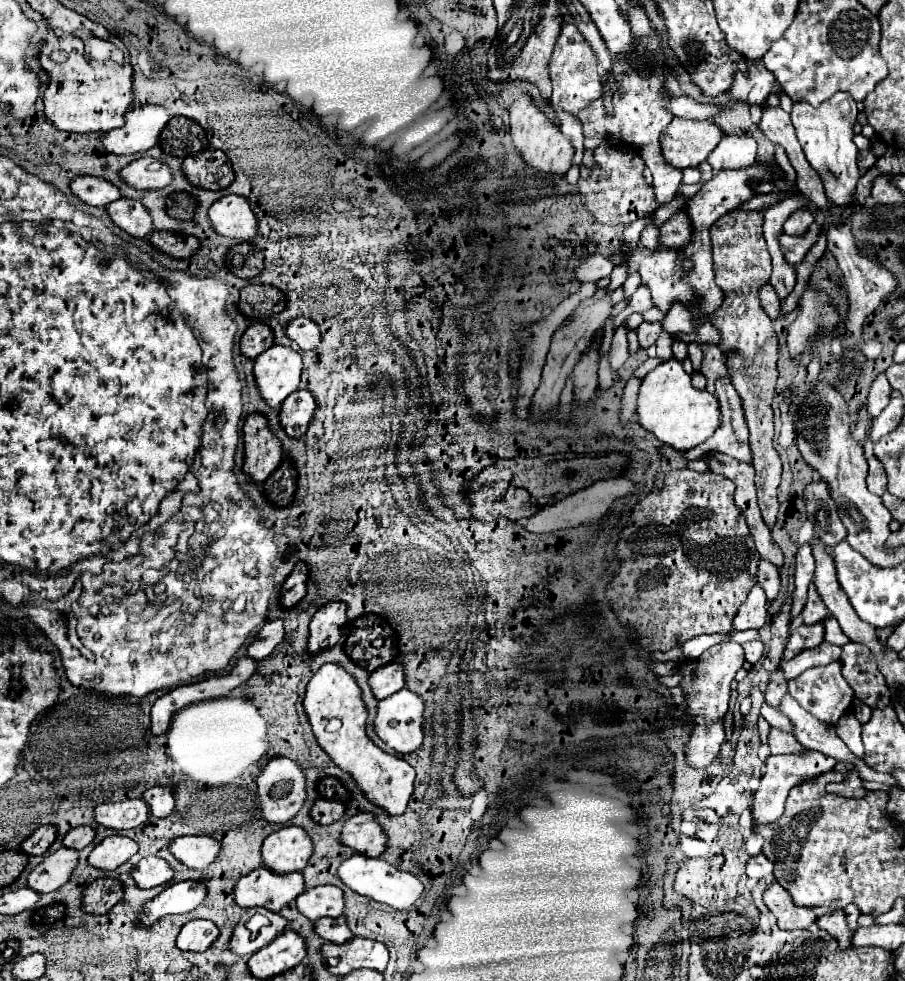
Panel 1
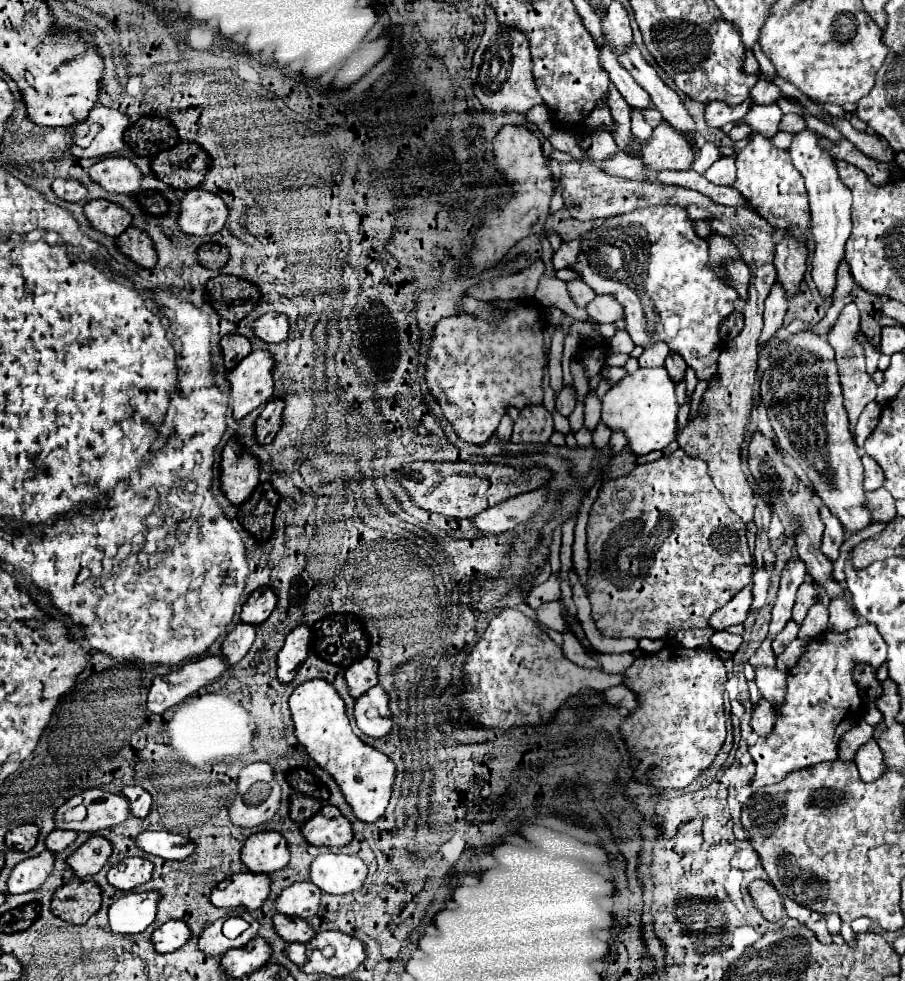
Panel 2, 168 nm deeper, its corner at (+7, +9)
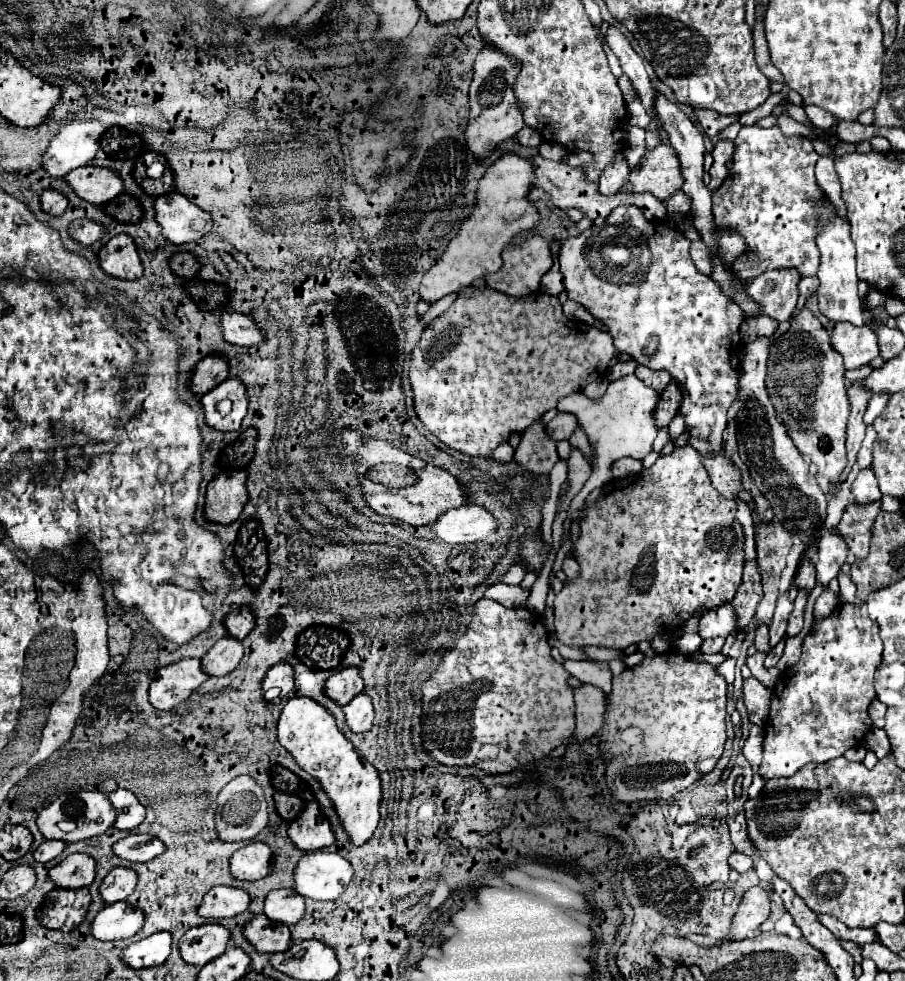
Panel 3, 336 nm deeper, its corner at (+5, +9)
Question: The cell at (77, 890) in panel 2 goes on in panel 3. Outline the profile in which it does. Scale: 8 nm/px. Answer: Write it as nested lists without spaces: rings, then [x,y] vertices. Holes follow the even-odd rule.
[[[88,887],[82,889],[52,889],[42,907],[38,909],[38,919],[48,929],[60,929],[60,931],[74,931],[84,921],[88,909],[90,909],[92,897]]]

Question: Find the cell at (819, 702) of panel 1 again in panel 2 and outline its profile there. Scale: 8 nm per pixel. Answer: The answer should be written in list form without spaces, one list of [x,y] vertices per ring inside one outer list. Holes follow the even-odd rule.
[[[862,623],[844,633],[826,631],[812,639],[804,655],[788,671],[786,697],[776,709],[774,729],[750,747],[750,755],[756,763],[752,789],[780,783],[792,769],[838,759],[840,737],[862,721],[862,695],[854,679],[854,667],[864,663],[878,671],[884,661],[886,643],[872,623]]]

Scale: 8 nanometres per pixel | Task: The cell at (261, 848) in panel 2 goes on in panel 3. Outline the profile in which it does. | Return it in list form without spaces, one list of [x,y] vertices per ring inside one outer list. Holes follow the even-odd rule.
[[[262,841],[244,845],[232,855],[230,871],[242,881],[258,881],[266,877],[272,871],[272,849]]]

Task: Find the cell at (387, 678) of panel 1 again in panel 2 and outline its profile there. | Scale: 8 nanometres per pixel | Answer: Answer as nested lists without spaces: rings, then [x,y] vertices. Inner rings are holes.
[[[364,657],[364,659],[352,663],[352,667],[346,669],[344,679],[346,679],[346,685],[348,685],[350,697],[356,699],[378,683],[378,663],[370,657]]]

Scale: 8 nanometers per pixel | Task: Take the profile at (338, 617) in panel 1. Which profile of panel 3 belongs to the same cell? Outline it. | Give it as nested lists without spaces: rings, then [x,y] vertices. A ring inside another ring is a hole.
[[[278,661],[264,677],[262,681],[262,689],[268,691],[272,687],[280,687],[280,697],[286,697],[292,687],[294,687],[294,669],[290,663],[286,661]]]

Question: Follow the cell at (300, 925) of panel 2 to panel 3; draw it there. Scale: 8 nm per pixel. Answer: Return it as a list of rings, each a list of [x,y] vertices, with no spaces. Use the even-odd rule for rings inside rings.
[[[264,913],[256,915],[252,923],[244,927],[244,935],[260,953],[282,953],[292,947],[290,929],[284,923],[274,923],[266,919]]]

